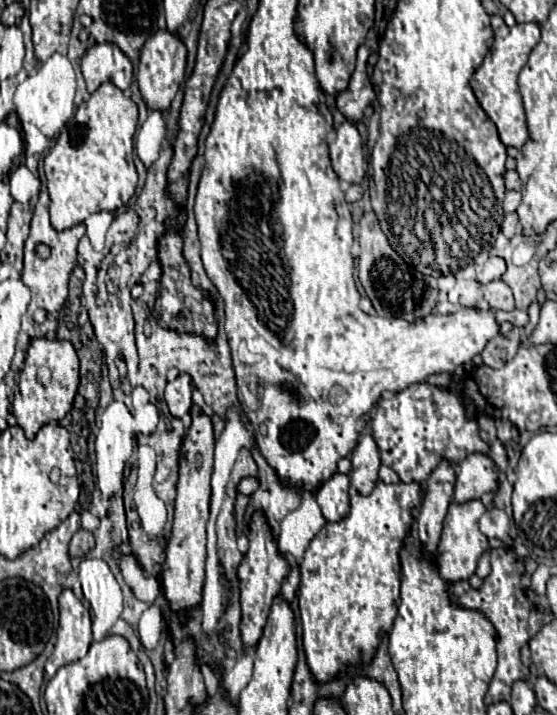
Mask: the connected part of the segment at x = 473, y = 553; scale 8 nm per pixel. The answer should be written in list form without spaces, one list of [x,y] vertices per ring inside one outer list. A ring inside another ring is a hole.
[[[471,500],[465,504],[451,502],[449,514],[445,516],[445,522],[443,522],[441,542],[437,548],[437,566],[439,566],[439,574],[445,582],[453,584],[459,580],[469,580],[475,574],[479,558],[489,548],[487,536],[483,536],[479,532],[479,518],[483,516],[483,512],[485,512],[485,506],[481,504],[481,500]]]

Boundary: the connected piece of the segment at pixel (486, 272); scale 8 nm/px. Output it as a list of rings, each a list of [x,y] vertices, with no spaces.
[[[489,258],[483,266],[477,266],[477,282],[489,284],[495,278],[501,278],[505,272],[505,262],[501,258]]]

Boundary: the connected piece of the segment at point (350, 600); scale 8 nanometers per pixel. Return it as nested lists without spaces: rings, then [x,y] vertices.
[[[377,482],[375,490],[367,496],[357,494],[355,490],[351,490],[351,512],[345,520],[337,522],[337,524],[325,524],[319,534],[311,540],[309,548],[305,550],[305,558],[299,564],[299,574],[301,574],[301,584],[299,584],[299,614],[301,614],[301,626],[303,626],[303,648],[307,654],[307,664],[313,672],[313,678],[317,682],[327,682],[331,678],[335,678],[337,674],[341,674],[345,670],[345,664],[359,664],[359,662],[369,662],[377,650],[377,646],[381,644],[381,640],[385,638],[385,634],[393,628],[393,622],[397,618],[397,608],[399,608],[399,586],[401,586],[401,550],[405,546],[405,538],[409,536],[409,530],[415,522],[415,512],[423,502],[423,488],[419,482],[399,482],[399,484],[385,484],[385,482]]]

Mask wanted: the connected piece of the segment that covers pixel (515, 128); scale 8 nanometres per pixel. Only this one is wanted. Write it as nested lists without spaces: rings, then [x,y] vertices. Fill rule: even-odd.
[[[493,14],[491,28],[495,34],[495,42],[491,46],[491,52],[485,56],[483,64],[479,66],[479,70],[473,74],[471,88],[473,88],[481,108],[485,110],[485,114],[497,126],[501,142],[505,146],[521,148],[529,138],[529,132],[525,126],[525,112],[523,112],[523,102],[521,102],[521,94],[517,88],[517,76],[519,76],[521,68],[525,66],[529,52],[539,42],[539,24],[535,24],[535,22],[515,24],[513,28],[509,28],[499,14]]]

